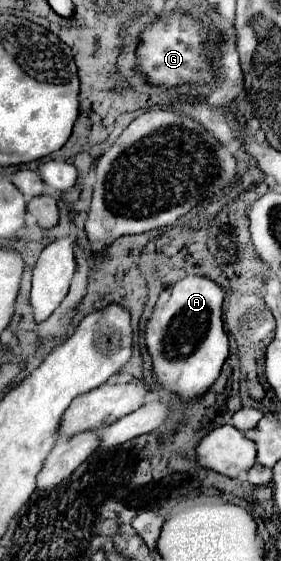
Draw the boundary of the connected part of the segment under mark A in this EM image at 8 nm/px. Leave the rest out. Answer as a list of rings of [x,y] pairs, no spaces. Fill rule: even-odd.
[[[187,275],[173,287],[163,289],[145,329],[145,345],[153,359],[155,377],[183,399],[203,395],[229,355],[229,341],[223,329],[225,291],[209,277]]]

